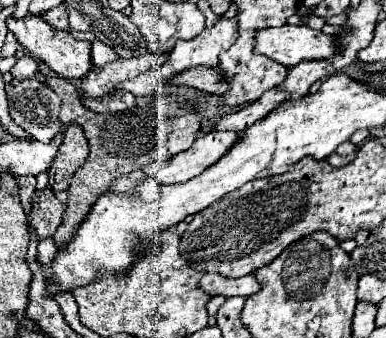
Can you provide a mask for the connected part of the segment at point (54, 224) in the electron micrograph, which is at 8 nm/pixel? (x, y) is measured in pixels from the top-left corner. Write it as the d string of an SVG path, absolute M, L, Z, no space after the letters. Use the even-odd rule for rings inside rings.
M49 187L45 191L37 191L33 199L35 203L31 211L31 225L35 227L37 237L45 239L45 237L55 235L57 227L61 225L61 217L65 213L65 205L59 199L55 199Z

